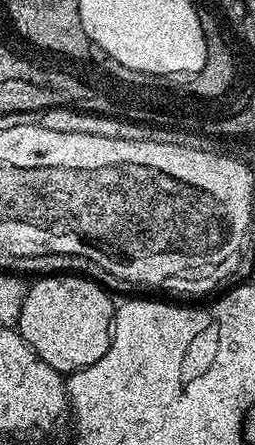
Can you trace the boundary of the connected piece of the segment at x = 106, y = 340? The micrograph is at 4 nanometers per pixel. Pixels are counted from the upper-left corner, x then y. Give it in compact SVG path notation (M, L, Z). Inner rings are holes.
M75 274L37 277L29 285L28 295L22 304L18 323L20 335L26 340L26 344L30 344L30 348L39 358L46 360L46 364L50 364L50 368L60 371L64 376L73 374L75 370L86 368L102 360L102 356L106 356L112 339L111 329L114 325L112 298L113 295L97 282L91 282L89 278L82 278Z

